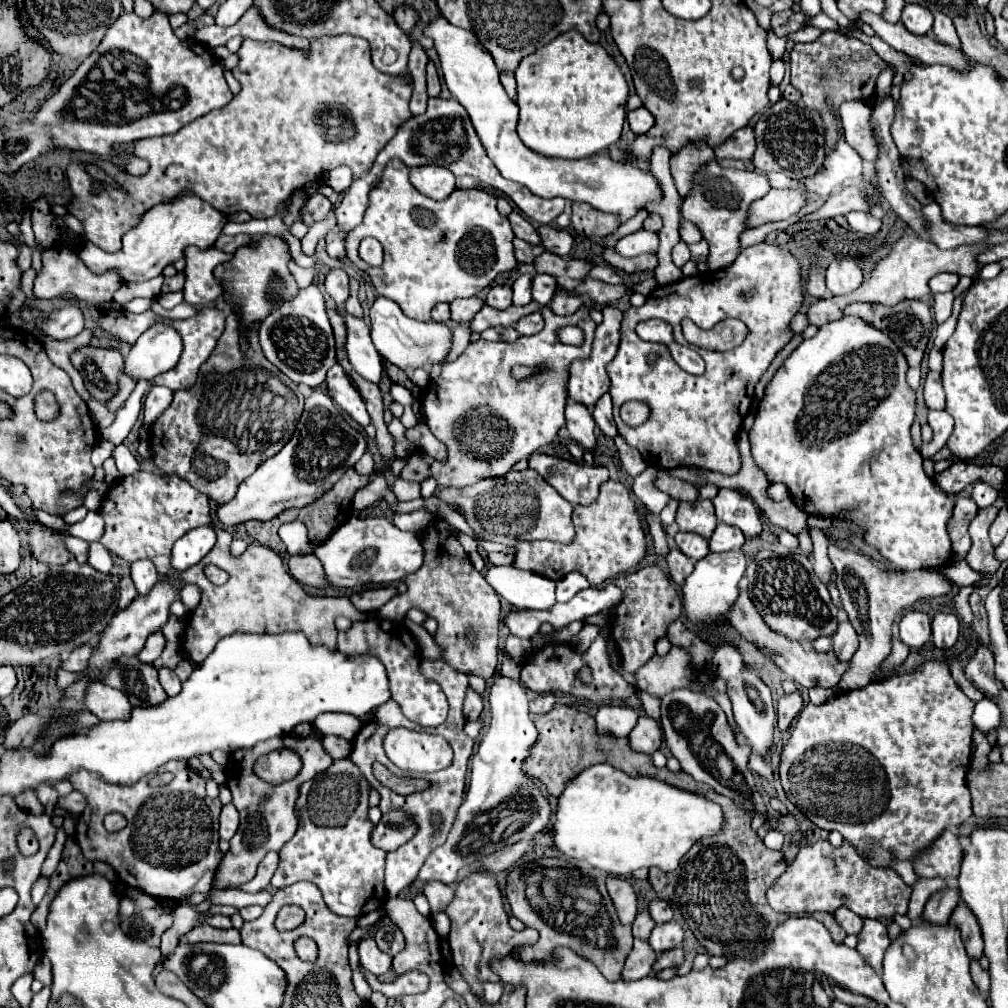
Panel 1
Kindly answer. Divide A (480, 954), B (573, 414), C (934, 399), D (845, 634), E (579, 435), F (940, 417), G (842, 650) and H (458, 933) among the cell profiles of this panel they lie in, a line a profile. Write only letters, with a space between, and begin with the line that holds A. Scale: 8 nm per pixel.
A H
B E
C
D G
F

